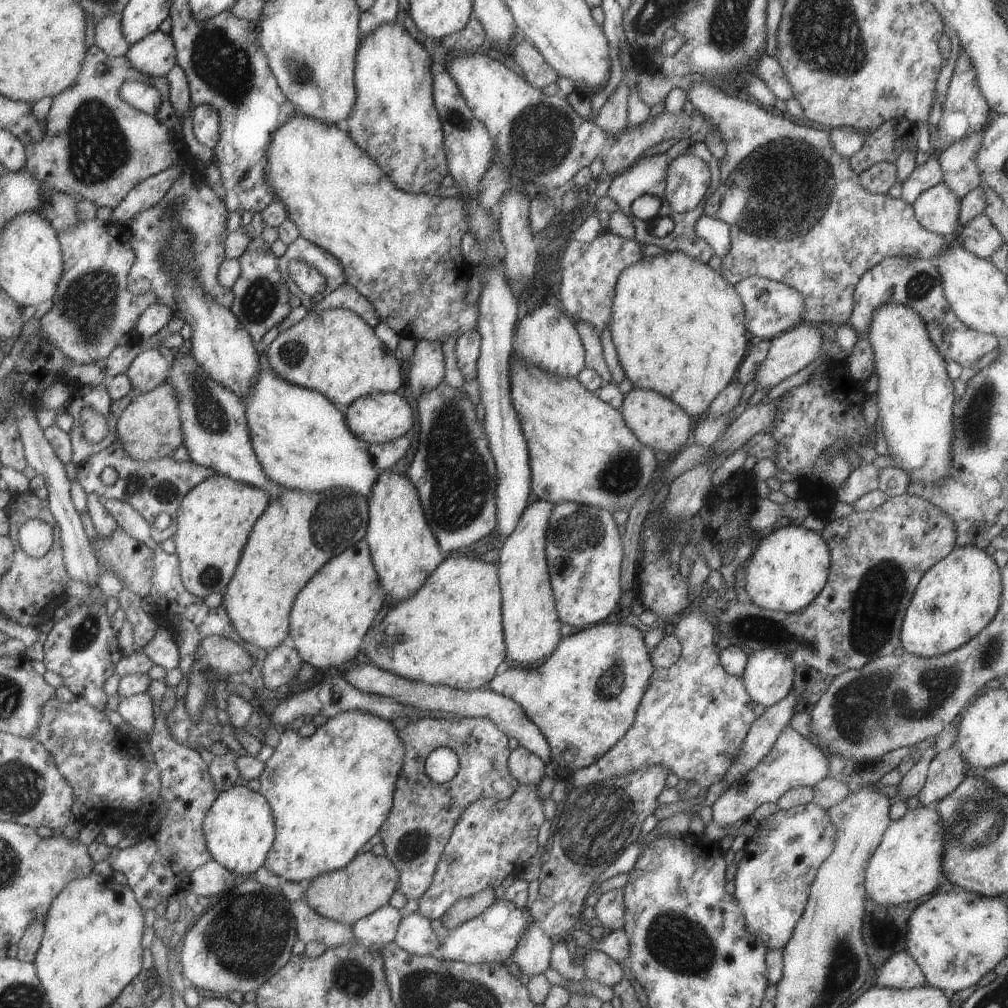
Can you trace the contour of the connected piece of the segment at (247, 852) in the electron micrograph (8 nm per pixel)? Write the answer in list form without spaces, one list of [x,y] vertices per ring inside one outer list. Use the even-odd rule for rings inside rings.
[[[244,782],[218,795],[204,819],[203,829],[213,860],[239,878],[244,874],[254,874],[265,864],[276,838],[275,818],[270,803],[262,793],[252,791]]]

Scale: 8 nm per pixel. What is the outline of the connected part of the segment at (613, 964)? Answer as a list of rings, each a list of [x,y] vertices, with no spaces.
[[[588,951],[584,954],[585,978],[612,988],[624,977],[622,964],[602,951]]]

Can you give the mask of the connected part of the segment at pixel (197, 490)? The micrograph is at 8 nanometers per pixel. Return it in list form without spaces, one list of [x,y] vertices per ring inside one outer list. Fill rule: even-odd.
[[[216,474],[197,484],[182,499],[178,509],[177,531],[173,534],[183,585],[190,594],[203,599],[212,592],[224,593],[254,523],[270,504],[266,490]]]

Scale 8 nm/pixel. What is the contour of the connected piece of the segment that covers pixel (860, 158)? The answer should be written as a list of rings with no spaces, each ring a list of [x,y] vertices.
[[[904,117],[886,121],[880,128],[871,131],[862,148],[849,158],[852,170],[859,175],[876,163],[895,164],[904,149],[917,148],[917,140],[917,123]]]

